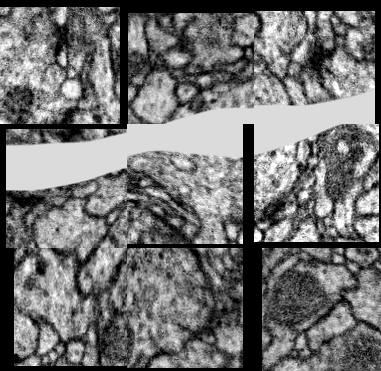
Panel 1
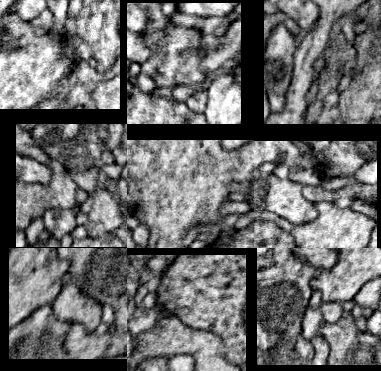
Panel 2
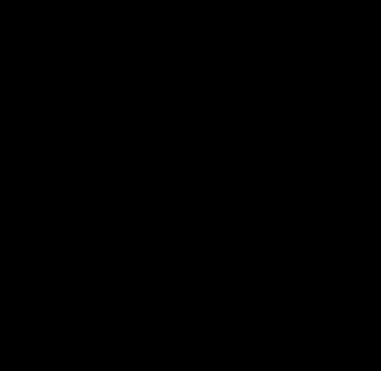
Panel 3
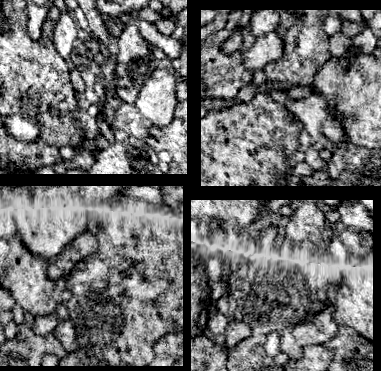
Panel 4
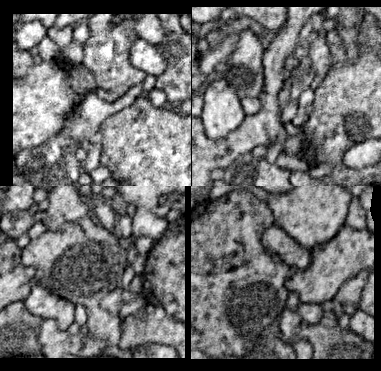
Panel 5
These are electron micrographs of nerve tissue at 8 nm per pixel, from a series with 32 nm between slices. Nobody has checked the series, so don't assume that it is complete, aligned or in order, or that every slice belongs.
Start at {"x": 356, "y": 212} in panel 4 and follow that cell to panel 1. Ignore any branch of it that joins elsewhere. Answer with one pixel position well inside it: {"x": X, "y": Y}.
{"x": 343, "y": 206}

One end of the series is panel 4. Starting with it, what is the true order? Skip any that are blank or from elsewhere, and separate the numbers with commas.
4, 5, 2, 1

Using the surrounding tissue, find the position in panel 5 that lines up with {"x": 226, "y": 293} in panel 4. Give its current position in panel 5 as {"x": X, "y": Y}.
{"x": 127, "y": 267}

